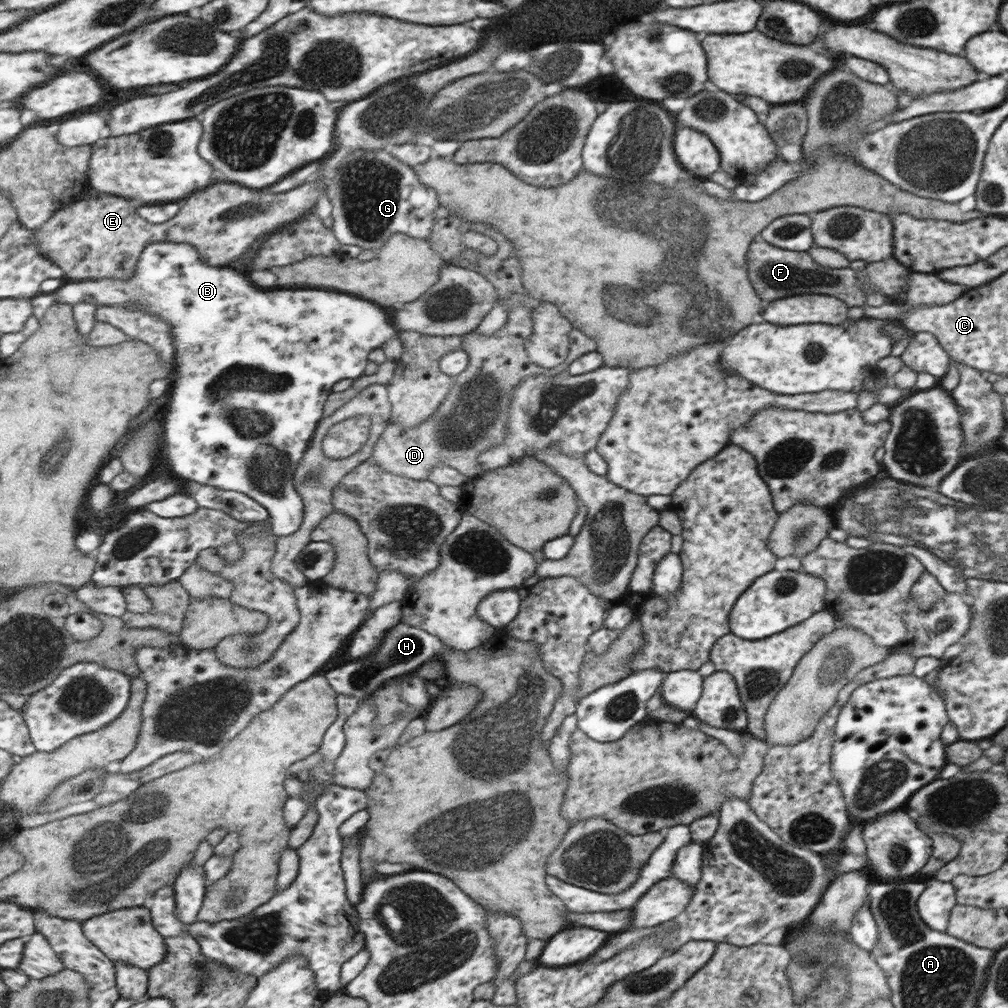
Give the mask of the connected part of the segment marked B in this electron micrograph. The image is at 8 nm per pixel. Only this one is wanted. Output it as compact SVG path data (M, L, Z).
M176 242L150 244L140 260L136 274L132 278L112 277L75 281L66 283L54 294L61 303L71 304L72 306L88 301L99 305L120 305L121 307L128 307L132 311L148 311L153 315L160 315L173 324L175 345L177 346L175 360L177 379L171 385L172 397L165 420L164 442L166 445L163 446L168 454L173 476L214 486L224 491L244 493L248 497L254 498L271 511L272 523L275 526L274 533L280 538L295 535L303 528L307 504L304 503L304 497L296 489L295 478L300 470L300 462L303 462L306 458L311 441L314 440L320 423L326 417L325 410L331 395L334 393L336 384L340 380L346 380L346 378L358 379L359 376L362 376L362 372L366 368L366 362L368 362L368 354L371 354L375 348L382 348L383 344L391 336L394 336L394 326L388 322L388 316L384 314L384 310L378 308L376 304L368 302L368 300L360 300L360 298L340 294L340 292L326 292L326 290L274 290L274 292L266 292L266 290L256 288L246 278L246 274L242 274L240 270L210 266L206 260L203 260L199 250L194 245L178 244Z

